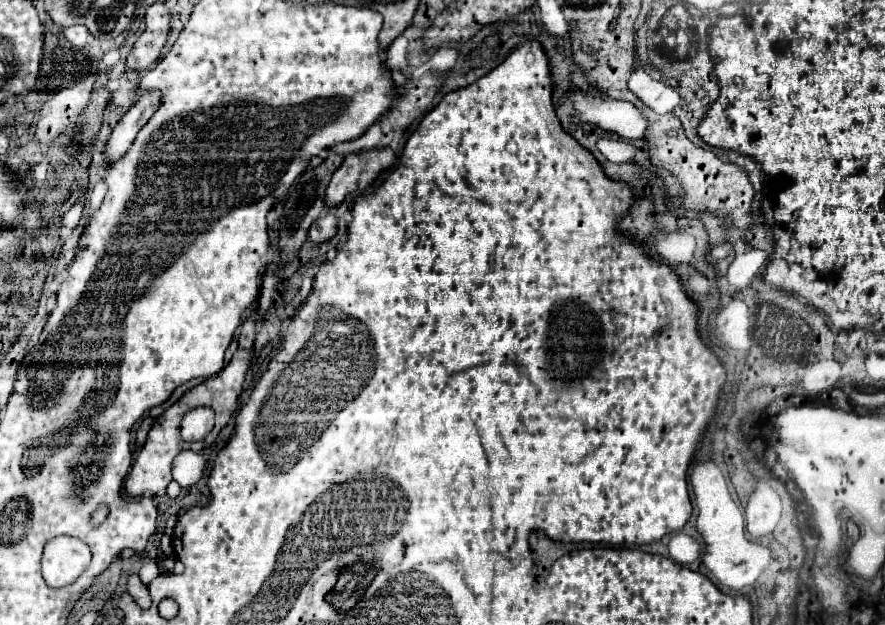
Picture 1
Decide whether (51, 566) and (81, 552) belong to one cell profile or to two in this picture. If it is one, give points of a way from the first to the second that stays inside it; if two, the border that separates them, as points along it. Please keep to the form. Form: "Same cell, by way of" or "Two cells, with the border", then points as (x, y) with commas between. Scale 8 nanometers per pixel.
Same cell, by way of (70, 545)

